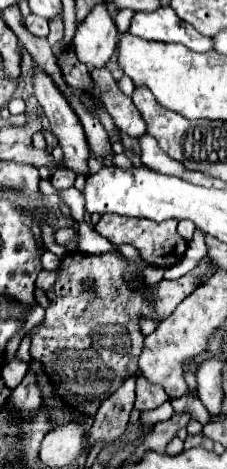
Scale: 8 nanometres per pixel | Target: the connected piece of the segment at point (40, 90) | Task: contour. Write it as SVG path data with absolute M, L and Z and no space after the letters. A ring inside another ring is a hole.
M36 68L36 74L34 74L34 96L38 98L48 122L50 122L50 130L54 132L54 136L58 138L60 142L60 148L64 152L64 160L62 164L72 170L74 174L82 174L82 176L88 176L90 170L88 170L88 160L90 160L90 148L88 148L88 142L84 138L84 130L80 126L80 120L76 118L74 110L68 106L68 100L62 96L62 92L54 86L54 82L50 80L50 76L46 76L42 70Z

